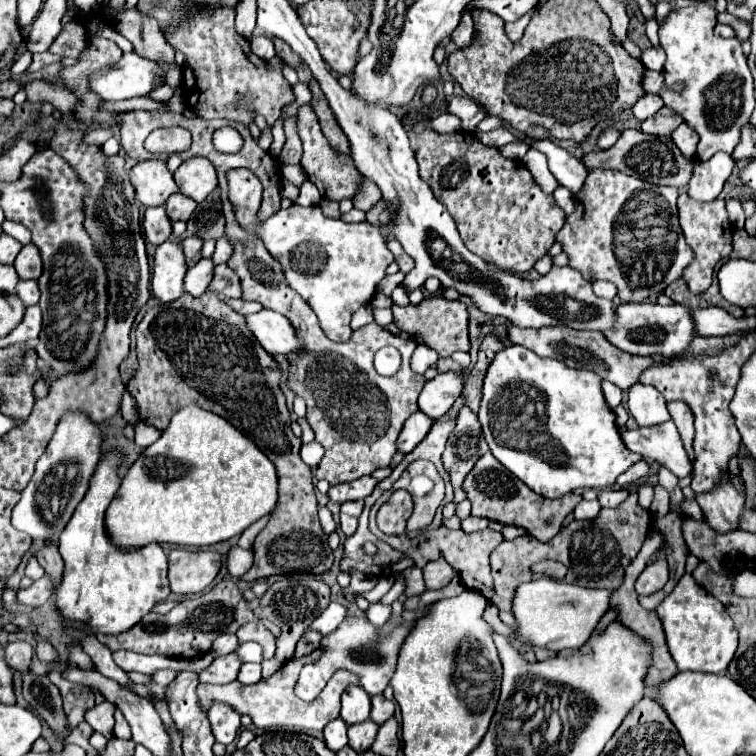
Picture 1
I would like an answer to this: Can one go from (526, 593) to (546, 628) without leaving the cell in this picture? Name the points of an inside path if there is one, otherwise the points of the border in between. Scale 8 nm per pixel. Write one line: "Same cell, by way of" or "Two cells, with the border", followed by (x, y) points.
Same cell, by way of (539, 611)

